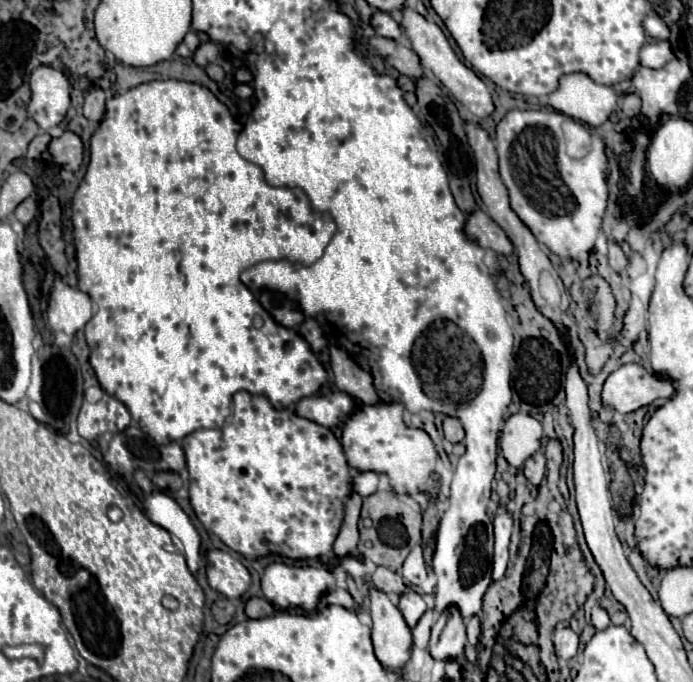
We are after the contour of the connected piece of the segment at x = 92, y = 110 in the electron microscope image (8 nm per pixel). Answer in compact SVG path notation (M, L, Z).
M93 86L87 90L85 104L83 104L83 114L93 120L93 124L99 124L103 114L105 114L105 92L99 86Z

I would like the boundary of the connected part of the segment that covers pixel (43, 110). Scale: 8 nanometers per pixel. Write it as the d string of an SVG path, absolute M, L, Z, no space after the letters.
M41 64L39 68L35 68L35 72L31 72L29 84L31 102L27 106L27 112L31 114L31 118L43 130L59 126L69 108L71 84L67 76L51 66Z

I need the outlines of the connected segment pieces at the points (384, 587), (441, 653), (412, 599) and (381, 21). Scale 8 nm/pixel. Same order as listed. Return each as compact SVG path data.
M383 566L375 568L375 572L371 574L371 584L375 588L379 588L381 592L385 592L385 594L389 594L389 592L401 594L405 590L405 584L403 584L401 576L395 574L395 572L391 572L389 568L383 568Z
M447 608L447 612L441 612L433 630L431 630L431 642L429 652L437 660L449 660L463 656L467 644L465 636L465 624L463 616L455 612L455 608Z
M403 592L399 596L399 610L405 616L409 628L413 628L417 624L417 620L425 614L427 606L425 606L425 602L423 602L423 598L419 594L415 594L415 592Z
M381 10L373 12L373 16L371 16L371 28L375 30L377 36L385 36L385 38L393 38L393 40L399 40L401 34L403 34L401 28L399 28L399 24L391 18L391 14L381 12Z

